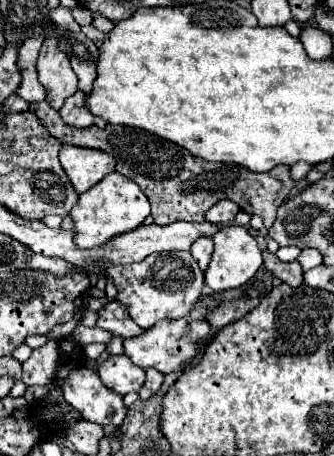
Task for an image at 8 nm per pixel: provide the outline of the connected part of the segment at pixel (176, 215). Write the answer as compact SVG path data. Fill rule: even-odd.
M45 100L33 102L31 110L49 130L49 134L59 142L67 142L83 148L97 148L119 158L117 172L121 172L123 176L131 178L141 186L141 190L147 194L151 202L151 216L161 226L177 220L205 222L205 212L211 206L215 206L219 200L229 198L243 212L261 216L265 228L271 228L275 222L277 208L289 198L291 190L297 186L295 180L291 178L289 166L275 166L269 172L257 174L239 164L219 164L219 162L201 160L193 156L189 150L169 140L165 140L163 144L163 138L129 126L107 126L105 130L99 130L97 126L89 126L85 130L69 128L65 126L65 122L61 122L59 112L53 110Z

